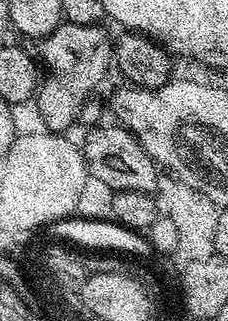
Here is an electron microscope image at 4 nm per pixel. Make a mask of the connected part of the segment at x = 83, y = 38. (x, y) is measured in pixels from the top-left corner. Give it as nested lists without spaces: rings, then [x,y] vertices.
[[[63,21],[49,37],[38,43],[38,57],[41,59],[41,66],[45,73],[42,75],[37,91],[37,103],[39,102],[39,114],[43,117],[42,124],[48,131],[67,132],[71,125],[79,118],[87,97],[98,88],[107,74],[107,69],[113,66],[113,38],[103,31],[102,25],[90,26],[89,24],[73,24]]]

